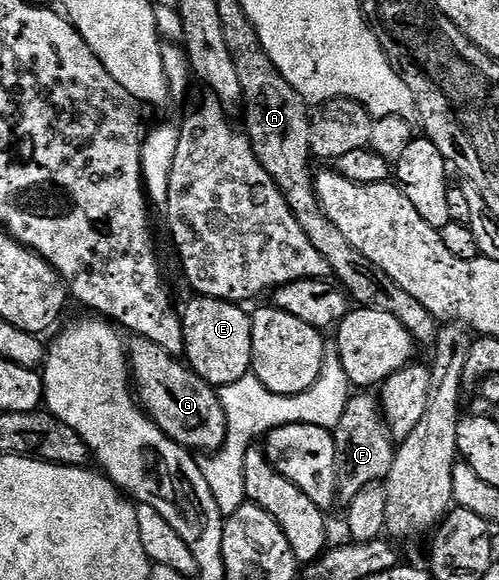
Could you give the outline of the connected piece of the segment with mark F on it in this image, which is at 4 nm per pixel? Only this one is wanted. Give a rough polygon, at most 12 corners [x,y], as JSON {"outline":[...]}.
{"outline":[[351,396],[333,429],[338,501],[392,471],[380,401]]}

